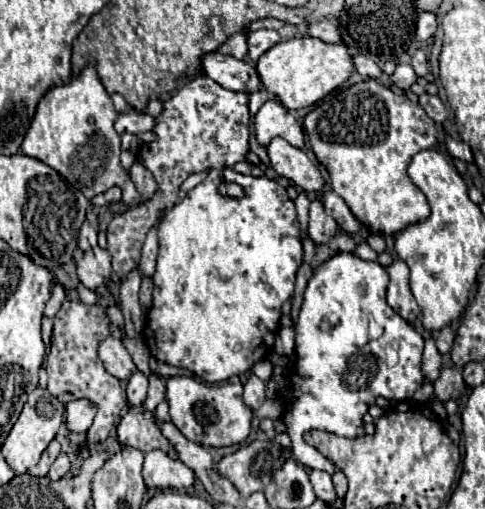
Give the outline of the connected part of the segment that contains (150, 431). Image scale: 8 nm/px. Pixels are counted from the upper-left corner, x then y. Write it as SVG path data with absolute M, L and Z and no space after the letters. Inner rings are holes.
M144 405L130 407L126 417L122 417L118 425L118 441L128 447L136 447L144 453L162 449L170 457L178 459L176 449L170 445L170 441L162 435L160 423L156 419L154 411L148 411Z

